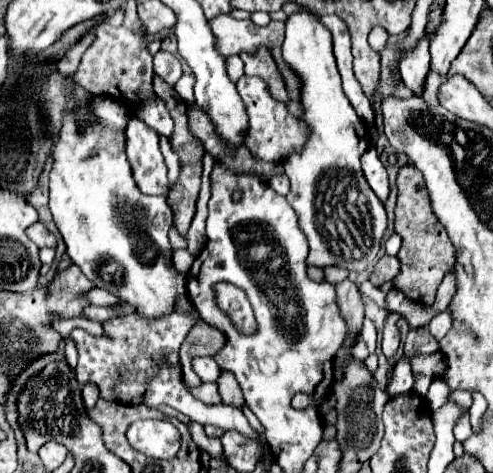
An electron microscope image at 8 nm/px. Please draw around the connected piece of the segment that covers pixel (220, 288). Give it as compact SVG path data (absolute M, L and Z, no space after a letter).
M220 283L216 285L216 297L220 307L234 319L236 327L240 333L252 333L256 329L256 321L252 315L252 307L242 293L242 289L230 285L230 283Z

